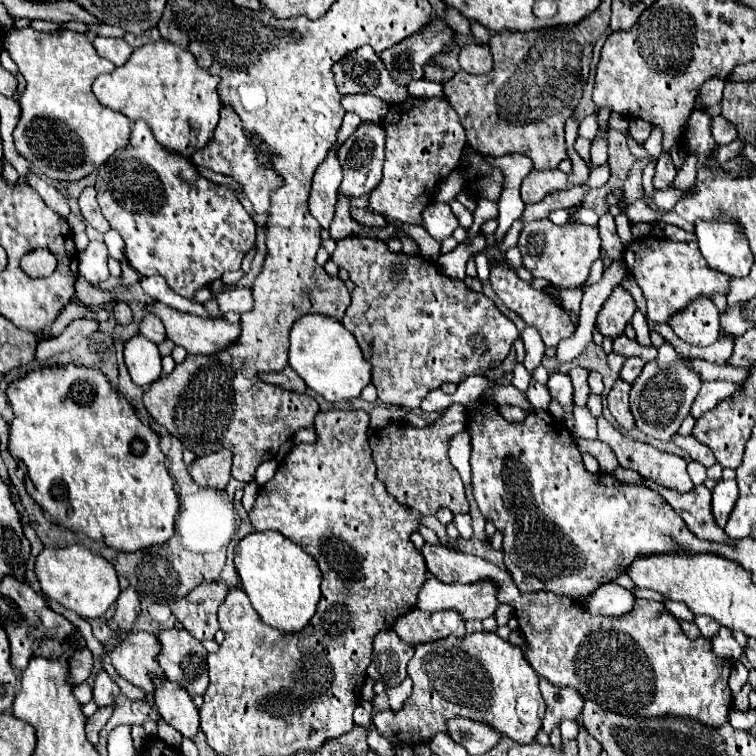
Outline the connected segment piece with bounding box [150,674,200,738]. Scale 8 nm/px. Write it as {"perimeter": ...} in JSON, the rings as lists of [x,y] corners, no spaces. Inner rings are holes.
{"perimeter":[[[150,674],[154,682],[154,702],[160,716],[174,726],[182,736],[194,738],[200,728],[200,716],[198,708],[192,702],[192,696],[176,682],[170,682],[168,678]]]}

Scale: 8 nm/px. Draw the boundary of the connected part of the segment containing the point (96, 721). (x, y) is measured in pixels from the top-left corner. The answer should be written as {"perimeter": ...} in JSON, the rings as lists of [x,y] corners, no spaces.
{"perimeter":[[[114,704],[102,706],[102,708],[96,710],[96,714],[92,714],[92,716],[88,718],[88,722],[86,722],[86,736],[88,736],[88,740],[90,740],[92,744],[98,742],[98,734],[100,734],[100,730],[104,728],[104,724],[108,722],[108,718],[112,716],[112,710],[114,710]]]}

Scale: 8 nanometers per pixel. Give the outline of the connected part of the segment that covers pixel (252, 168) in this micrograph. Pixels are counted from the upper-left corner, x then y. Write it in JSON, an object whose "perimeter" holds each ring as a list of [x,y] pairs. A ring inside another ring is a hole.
{"perimeter":[[[230,108],[220,110],[220,122],[216,126],[214,140],[206,148],[196,152],[192,156],[192,162],[198,166],[204,166],[216,174],[234,178],[242,186],[246,198],[252,202],[252,206],[258,214],[264,214],[268,210],[270,192],[274,192],[274,188],[278,188],[278,184],[280,184],[280,176],[272,168],[262,168],[262,164],[258,164],[258,156],[254,156],[254,140],[250,140],[250,136],[246,136],[242,132],[242,124],[238,124],[238,116],[234,116],[234,112],[230,112]]]}

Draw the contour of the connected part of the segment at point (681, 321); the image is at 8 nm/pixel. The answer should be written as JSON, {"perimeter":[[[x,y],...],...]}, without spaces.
{"perimeter":[[[706,298],[692,300],[690,306],[672,316],[670,327],[674,334],[694,346],[710,346],[720,336],[719,311],[716,304]]]}

